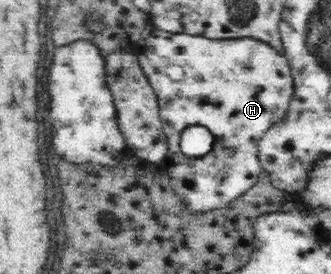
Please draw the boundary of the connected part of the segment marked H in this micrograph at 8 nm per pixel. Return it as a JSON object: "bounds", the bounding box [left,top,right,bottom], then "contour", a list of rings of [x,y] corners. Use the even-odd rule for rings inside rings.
{"bounds":[136,21,292,210],"contour":[[[151,21],[146,24],[142,31],[142,39],[136,45],[140,63],[144,67],[144,73],[150,79],[154,92],[158,93],[160,107],[160,119],[164,125],[168,145],[168,161],[164,161],[166,175],[172,177],[169,183],[178,189],[178,193],[189,202],[190,208],[198,210],[211,210],[222,207],[234,198],[241,196],[249,187],[252,187],[260,176],[262,169],[259,165],[257,143],[262,135],[268,132],[272,125],[286,115],[290,98],[292,97],[292,77],[290,77],[290,66],[286,58],[282,57],[275,49],[266,43],[252,41],[252,39],[206,39],[206,37],[192,37],[192,35],[181,33],[164,33]],[[170,69],[182,69],[184,77],[178,81],[172,81]],[[190,125],[206,125],[216,137],[214,147],[210,153],[202,157],[186,157],[180,149],[182,132]],[[228,147],[234,147],[234,155],[228,153]]]}

